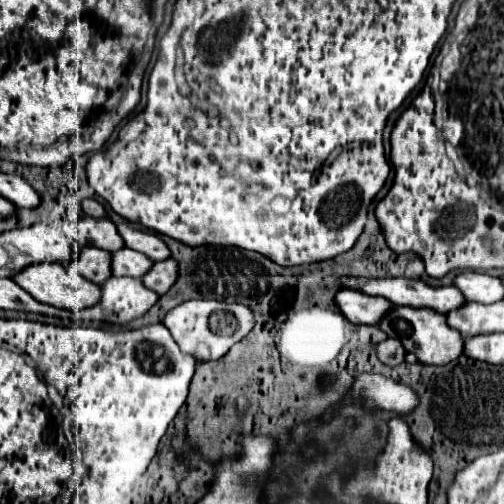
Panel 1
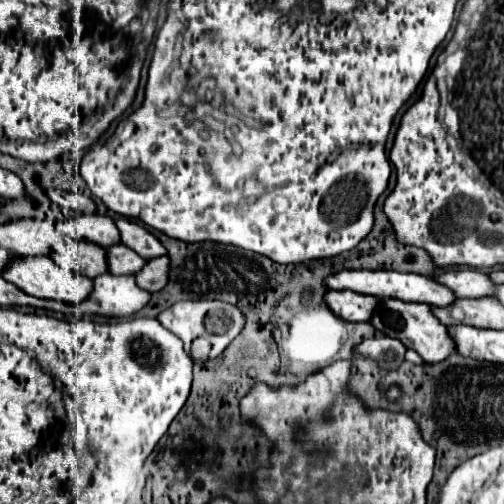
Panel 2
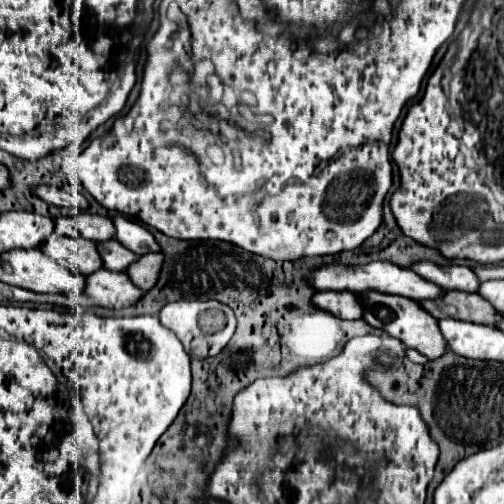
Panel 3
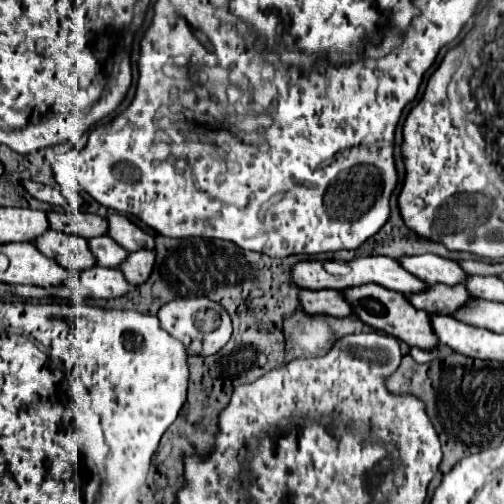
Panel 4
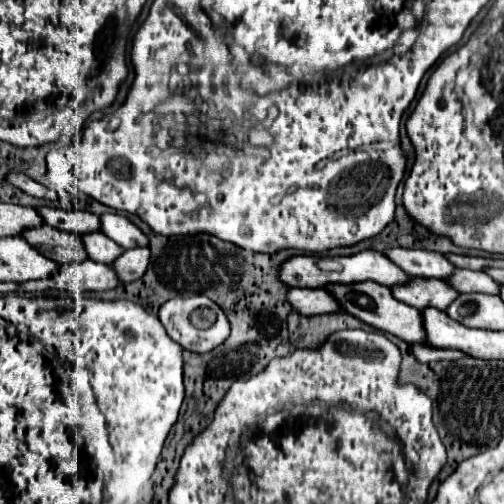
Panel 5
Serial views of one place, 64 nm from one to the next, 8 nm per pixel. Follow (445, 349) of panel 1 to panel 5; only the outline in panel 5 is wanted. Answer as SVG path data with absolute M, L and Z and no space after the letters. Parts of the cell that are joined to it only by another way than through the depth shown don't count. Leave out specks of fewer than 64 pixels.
M362 282L362 284L334 284L326 288L328 292L332 292L332 296L338 300L338 304L352 316L356 316L358 320L370 324L376 330L394 334L398 338L402 338L408 344L426 344L426 330L424 330L424 320L422 320L422 312L396 300L392 296L392 290L388 286L376 284L376 282Z

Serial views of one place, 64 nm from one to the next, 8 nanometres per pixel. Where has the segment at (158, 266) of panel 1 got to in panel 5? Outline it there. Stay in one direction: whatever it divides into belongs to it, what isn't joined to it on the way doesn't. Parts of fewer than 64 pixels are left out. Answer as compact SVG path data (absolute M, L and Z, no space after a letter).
M132 248L132 250L126 250L116 260L116 264L112 264L112 268L120 276L120 280L126 284L126 282L140 280L144 276L148 264L150 264L150 250L148 248Z

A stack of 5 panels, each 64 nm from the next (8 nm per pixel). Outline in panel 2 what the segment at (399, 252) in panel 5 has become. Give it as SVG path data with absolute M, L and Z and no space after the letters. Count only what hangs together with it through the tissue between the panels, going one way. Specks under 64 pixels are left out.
M476 268L442 272L438 282L452 288L458 298L494 298L496 294L496 282Z

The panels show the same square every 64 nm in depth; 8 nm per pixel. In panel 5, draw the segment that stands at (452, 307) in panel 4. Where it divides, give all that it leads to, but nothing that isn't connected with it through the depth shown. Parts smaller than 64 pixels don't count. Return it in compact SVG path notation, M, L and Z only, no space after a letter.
M410 278L408 284L392 288L392 294L404 304L414 306L418 310L430 306L436 310L446 310L458 298L458 290L454 290L450 284L442 280L420 280L420 278Z

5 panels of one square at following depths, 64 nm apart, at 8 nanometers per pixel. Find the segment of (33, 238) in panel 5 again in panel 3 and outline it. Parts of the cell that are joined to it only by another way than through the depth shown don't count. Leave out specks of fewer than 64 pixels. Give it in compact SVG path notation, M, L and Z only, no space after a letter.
M52 236L44 248L40 248L48 258L56 260L60 268L68 270L72 276L84 276L96 272L102 266L102 258L96 250L96 242L84 238L64 238Z

